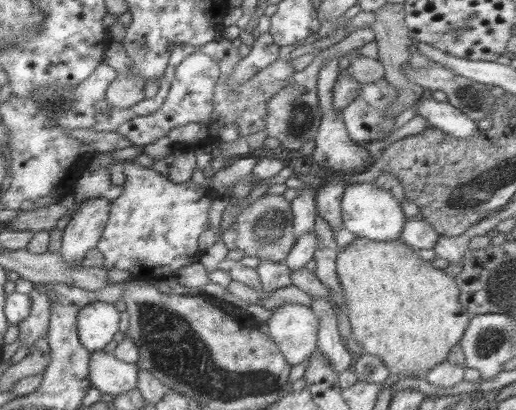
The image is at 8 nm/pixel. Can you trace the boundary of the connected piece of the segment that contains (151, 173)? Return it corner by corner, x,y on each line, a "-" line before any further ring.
134,162
126,163
125,173
127,176
124,183
125,192
113,201
111,220
98,245
98,248
105,254
105,267
129,271
131,278
137,280
155,280
158,277
176,279
181,269
201,261
205,251
201,250
199,239
205,231
213,227
209,219
209,209
213,205
213,199
223,197
224,194
207,187
206,183
201,185
196,181
191,181
178,184
169,176

